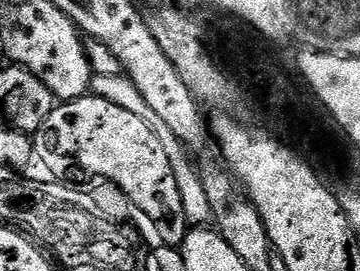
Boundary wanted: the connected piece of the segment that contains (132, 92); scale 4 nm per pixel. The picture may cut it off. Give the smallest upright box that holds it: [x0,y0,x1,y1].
[90,75,212,227]

